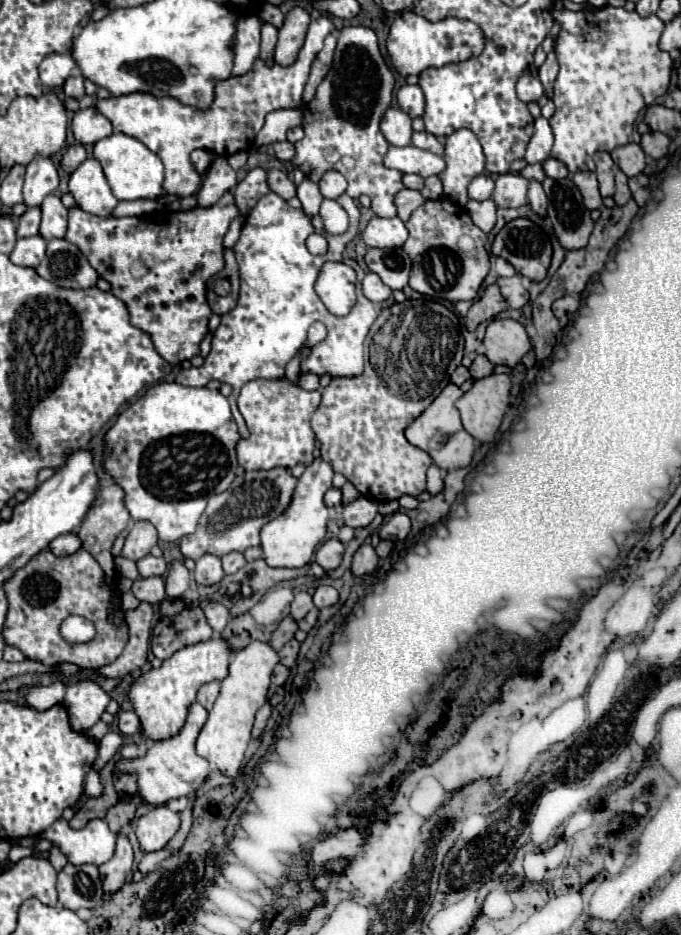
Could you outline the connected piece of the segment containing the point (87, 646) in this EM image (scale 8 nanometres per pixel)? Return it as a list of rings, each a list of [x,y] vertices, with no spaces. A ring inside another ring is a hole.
[[[44,550],[36,554],[26,566],[16,570],[4,582],[4,590],[8,596],[8,614],[2,636],[6,644],[18,648],[28,660],[36,660],[48,666],[72,662],[82,668],[100,668],[114,662],[128,642],[126,622],[110,622],[110,612],[116,606],[122,606],[120,594],[106,582],[104,570],[86,550],[78,550],[76,554],[64,558]],[[72,614],[94,622],[96,636],[90,642],[68,644],[60,636],[62,620]]]

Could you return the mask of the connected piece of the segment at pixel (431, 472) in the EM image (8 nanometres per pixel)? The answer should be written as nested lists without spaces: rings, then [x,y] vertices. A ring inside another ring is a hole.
[[[432,464],[428,468],[428,472],[426,472],[426,490],[432,496],[436,496],[436,494],[440,494],[444,490],[444,472],[436,464]]]

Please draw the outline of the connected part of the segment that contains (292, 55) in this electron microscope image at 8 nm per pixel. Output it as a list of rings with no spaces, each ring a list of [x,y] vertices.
[[[292,8],[284,20],[284,26],[278,30],[278,44],[276,44],[276,64],[290,66],[296,62],[298,50],[304,44],[304,36],[310,24],[310,14],[302,8]]]

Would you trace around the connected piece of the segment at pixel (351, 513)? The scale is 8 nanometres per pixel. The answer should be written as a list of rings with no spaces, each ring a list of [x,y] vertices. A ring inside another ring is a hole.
[[[362,496],[344,506],[342,520],[350,528],[364,528],[376,518],[376,514],[378,514],[378,504],[374,500],[368,500]]]

